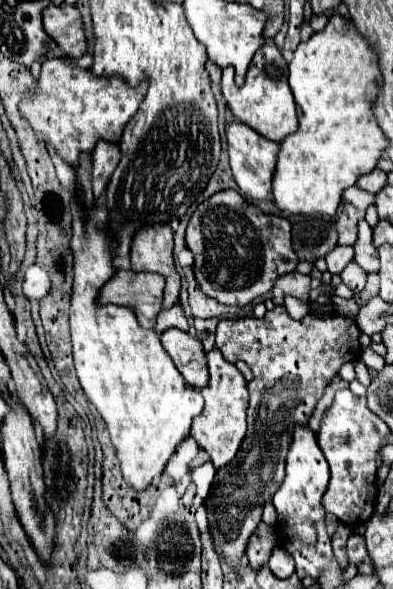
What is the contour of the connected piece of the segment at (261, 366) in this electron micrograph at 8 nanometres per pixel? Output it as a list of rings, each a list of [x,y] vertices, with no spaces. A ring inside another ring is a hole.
[[[276,306],[264,318],[250,316],[218,322],[216,348],[228,362],[246,362],[254,374],[248,382],[248,434],[234,460],[216,472],[206,498],[210,534],[228,566],[238,568],[248,540],[262,520],[264,504],[284,482],[292,428],[298,424],[300,414],[302,418],[310,418],[316,400],[322,396],[324,386],[338,374],[338,368],[344,362],[356,360],[354,354],[360,354],[358,336],[360,328],[354,320],[338,314],[326,318],[308,314],[302,320],[294,320],[284,306]]]

